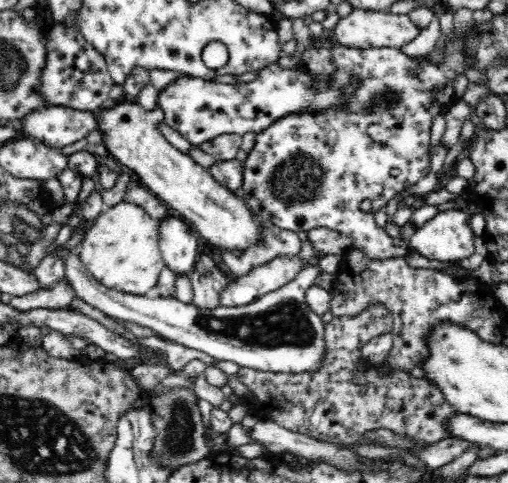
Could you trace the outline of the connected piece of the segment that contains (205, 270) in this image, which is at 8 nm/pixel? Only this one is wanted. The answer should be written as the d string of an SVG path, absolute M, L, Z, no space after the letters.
M206 253L199 254L188 276L193 288L193 305L201 309L216 309L220 291L231 282L212 254Z

